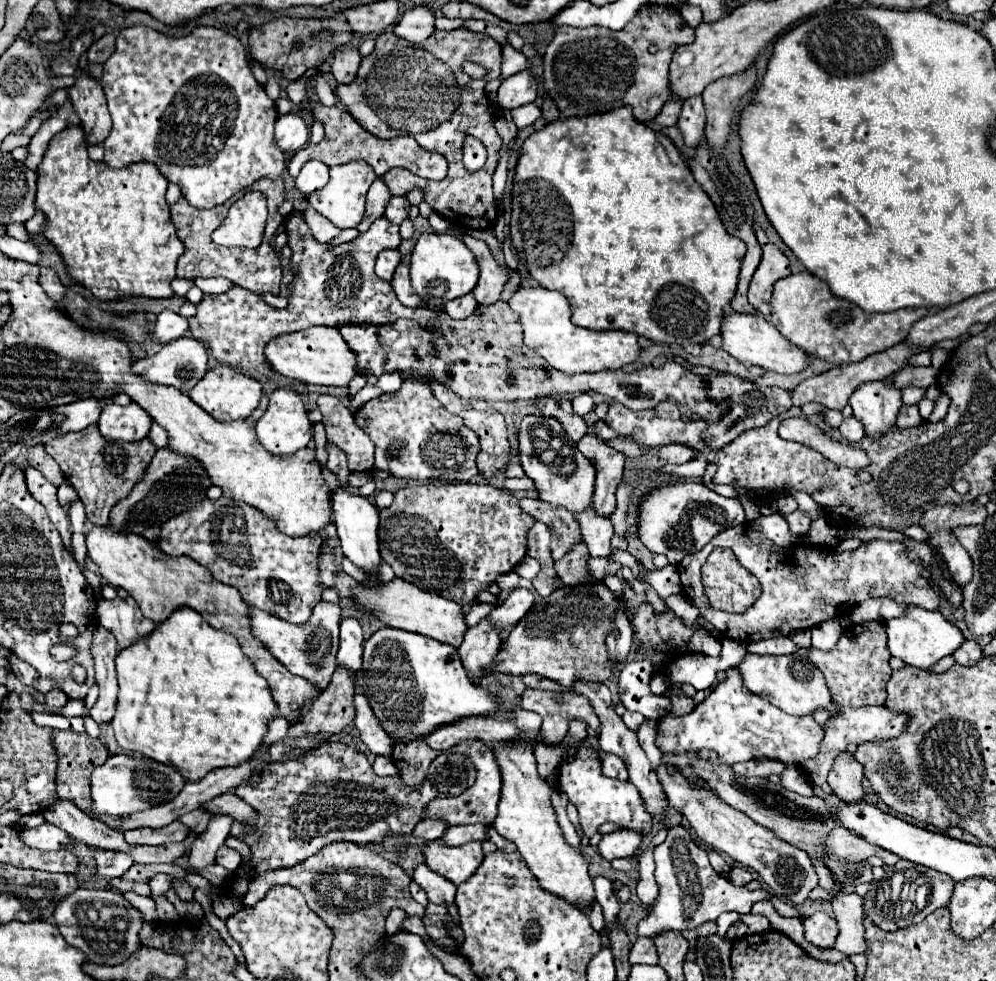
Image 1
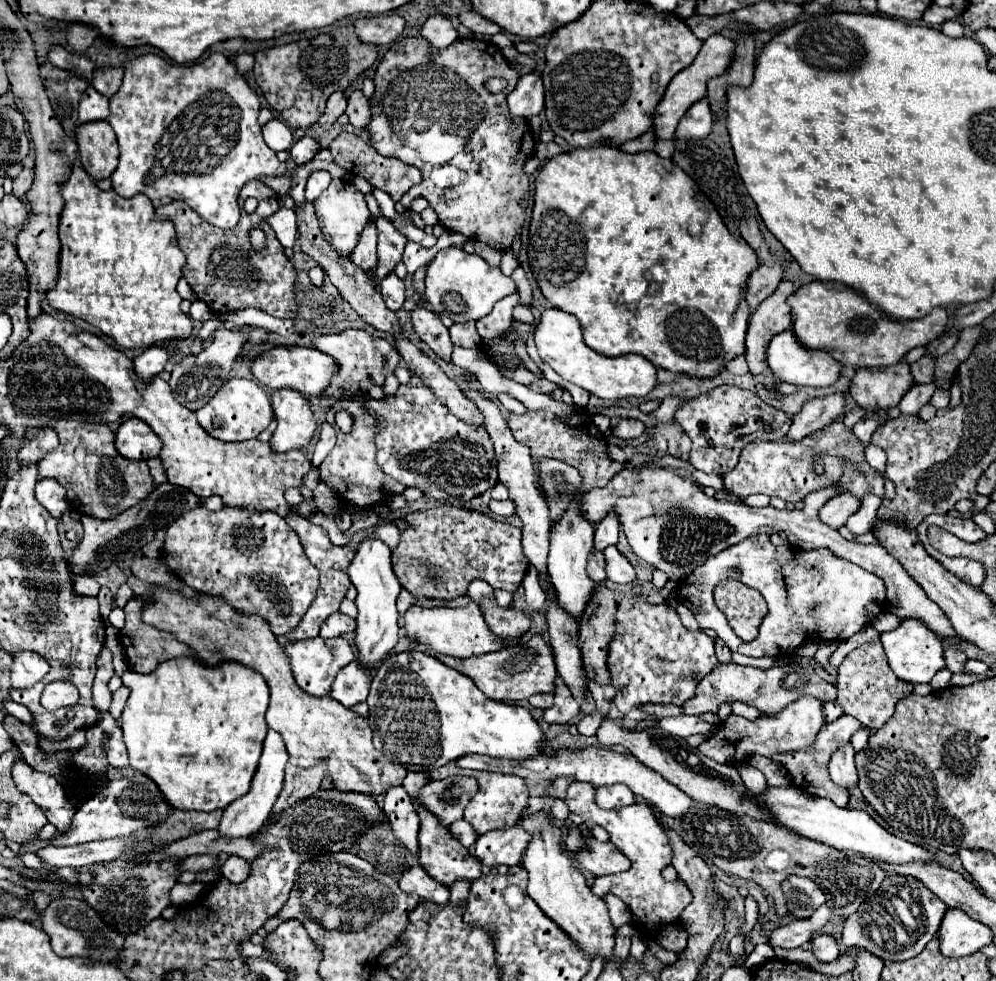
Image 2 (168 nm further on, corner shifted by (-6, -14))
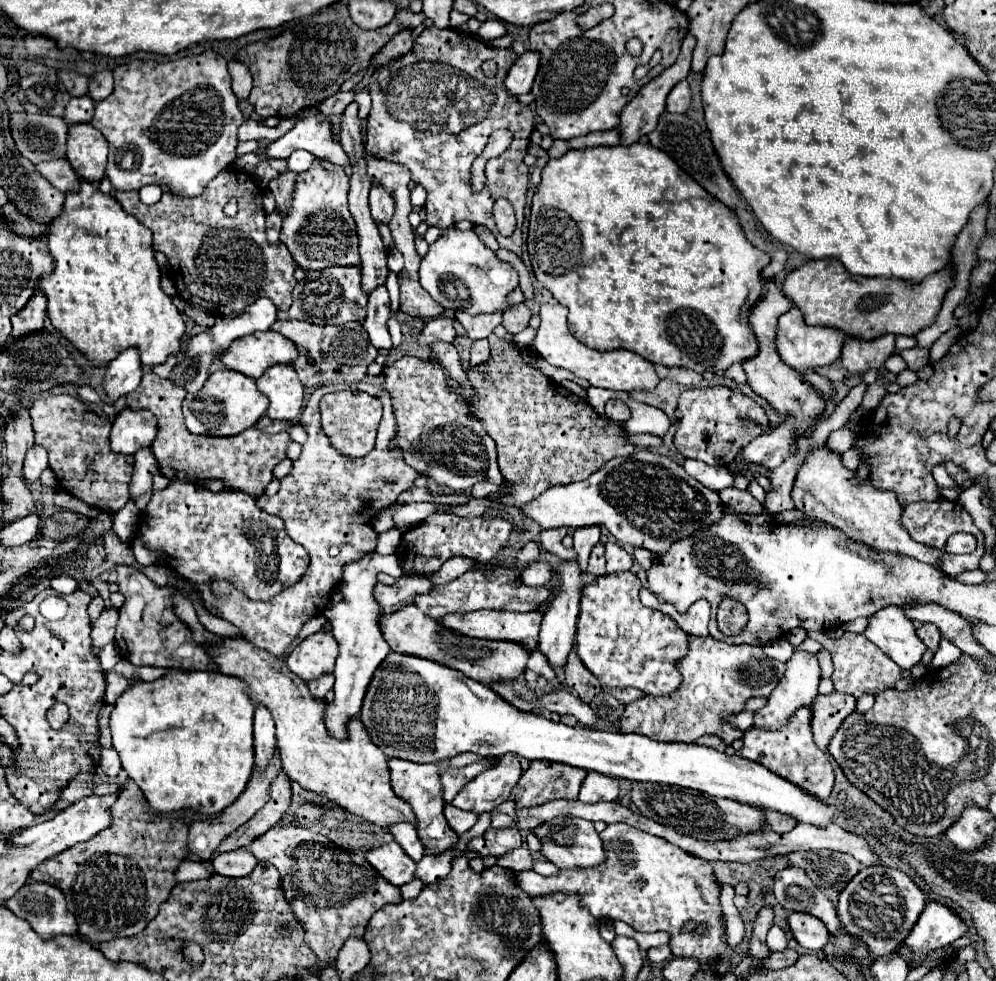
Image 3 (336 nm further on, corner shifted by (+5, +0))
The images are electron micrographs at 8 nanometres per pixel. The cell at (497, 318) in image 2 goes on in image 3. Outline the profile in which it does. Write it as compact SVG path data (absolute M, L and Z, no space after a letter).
M456 313L456 319L462 323L462 327L466 329L466 335L472 341L478 339L486 339L492 335L494 327L500 325L502 321L502 313L492 313L492 315L468 315L468 313Z

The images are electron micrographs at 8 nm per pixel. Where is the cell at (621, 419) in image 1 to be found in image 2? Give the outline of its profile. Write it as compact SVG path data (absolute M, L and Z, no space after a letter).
M611 419L611 431L619 439L637 439L643 433L643 423L639 419Z

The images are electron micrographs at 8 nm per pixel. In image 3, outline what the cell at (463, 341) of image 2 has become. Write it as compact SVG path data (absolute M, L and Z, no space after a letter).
M438 317L426 323L426 327L422 329L420 337L418 337L418 345L432 345L436 341L444 341L444 343L452 343L456 337L456 331L452 327L454 319L448 317Z

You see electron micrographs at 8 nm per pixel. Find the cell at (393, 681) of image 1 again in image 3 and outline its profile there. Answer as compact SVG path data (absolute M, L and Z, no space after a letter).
M390 653L380 667L374 673L374 679L366 691L362 715L360 715L370 739L382 749L386 757L398 757L412 763L438 763L450 757L456 757L460 753L476 753L478 757L502 757L506 753L520 755L524 759L548 759L566 763L572 767L580 767L586 771L604 773L618 779L630 779L630 781L652 781L652 783L668 783L678 787L688 787L700 793L708 793L712 797L724 797L734 799L752 807L760 809L772 809L784 815L794 817L796 821L810 823L810 825L828 825L832 823L832 817L836 815L836 809L830 805L824 805L820 799L804 793L800 787L792 785L790 781L776 777L776 773L768 771L760 763L742 759L738 755L728 757L726 753L720 753L716 749L698 745L698 743L664 743L654 741L650 737L638 735L638 733L612 733L612 731L594 731L594 729L582 729L582 727L568 727L564 723L554 723L542 715L524 713L516 707L508 705L498 697L490 687L472 681L460 671L448 669L444 665L438 665L428 659Z

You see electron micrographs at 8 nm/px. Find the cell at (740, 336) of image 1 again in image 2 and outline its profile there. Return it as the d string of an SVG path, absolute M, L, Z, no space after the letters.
M783 331L771 339L771 343L767 347L767 365L777 379L791 383L791 385L809 385L809 387L833 385L841 371L841 365L825 351L811 351L811 349L801 347L797 343L793 331Z

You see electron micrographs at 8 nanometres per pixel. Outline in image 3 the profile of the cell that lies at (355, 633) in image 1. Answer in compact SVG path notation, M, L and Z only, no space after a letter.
M322 675L320 679L312 679L312 681L308 681L306 685L308 685L312 697L324 699L326 693L328 693L328 691L332 689L332 685L334 685L334 675Z

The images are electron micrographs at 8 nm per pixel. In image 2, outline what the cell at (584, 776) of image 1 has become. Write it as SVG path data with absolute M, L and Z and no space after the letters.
M575 781L567 789L565 803L571 813L579 815L583 821L591 821L599 827L603 827L611 843L621 849L623 855L631 859L631 867L628 871L608 876L600 876L593 883L593 893L603 897L605 893L613 893L619 899L625 901L625 905L631 909L631 913L637 917L637 925L643 933L655 935L661 931L665 925L671 925L679 919L681 911L691 903L691 891L685 887L685 883L667 883L661 877L661 871L665 865L671 863L671 847L669 839L663 833L661 825L655 821L655 815L647 803L633 803L627 807L619 807L615 811L601 809L595 803L595 787L591 783Z

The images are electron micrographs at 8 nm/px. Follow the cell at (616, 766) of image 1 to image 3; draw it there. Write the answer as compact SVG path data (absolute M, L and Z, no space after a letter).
M588 773L578 799L584 803L598 803L598 801L616 801L620 793L620 781L616 777L608 777L602 773Z

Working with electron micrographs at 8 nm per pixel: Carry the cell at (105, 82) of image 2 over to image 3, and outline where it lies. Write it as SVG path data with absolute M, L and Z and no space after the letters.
M102 71L102 73L98 73L98 75L94 75L90 79L90 91L88 91L88 95L92 97L94 103L98 103L104 97L108 97L112 93L112 89L114 89L114 85L112 85L112 73L110 71Z

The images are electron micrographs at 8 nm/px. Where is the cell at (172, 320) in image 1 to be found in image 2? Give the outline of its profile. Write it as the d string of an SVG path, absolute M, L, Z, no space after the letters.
M155 345L155 347L145 349L141 355L137 355L133 359L133 367L139 377L143 377L145 381L151 381L159 371L165 369L169 359L171 359L171 353L165 347Z

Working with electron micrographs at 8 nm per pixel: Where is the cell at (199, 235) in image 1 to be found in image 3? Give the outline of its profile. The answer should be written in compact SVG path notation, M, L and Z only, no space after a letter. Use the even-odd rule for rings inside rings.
M224 171L218 173L208 183L208 189L200 197L176 197L174 193L162 193L162 199L156 205L144 205L138 199L138 193L114 193L114 199L122 205L126 213L132 213L144 227L152 231L152 247L154 251L162 251L168 257L172 267L172 277L178 287L178 295L184 301L202 301L214 315L230 315L236 313L242 305L252 305L258 297L268 297L280 311L288 311L292 305L292 289L296 285L294 269L296 263L288 253L288 247L282 243L272 245L266 239L266 225L264 225L264 209L262 209L262 193L256 187L256 181L250 173L244 171ZM230 199L238 199L238 213L236 217L226 217L222 213L224 205Z

